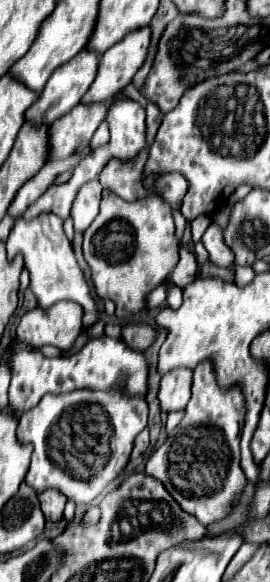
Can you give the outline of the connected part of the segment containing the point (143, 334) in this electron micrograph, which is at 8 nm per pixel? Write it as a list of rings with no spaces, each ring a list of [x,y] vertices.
[[[137,323],[123,327],[123,341],[137,351],[145,351],[153,343],[153,339],[155,339],[155,331],[151,331],[149,325]]]

